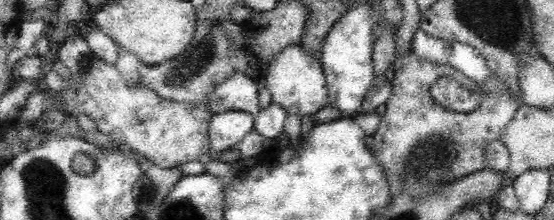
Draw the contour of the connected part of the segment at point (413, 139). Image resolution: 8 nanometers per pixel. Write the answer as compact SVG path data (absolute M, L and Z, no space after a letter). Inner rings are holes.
M412 48L406 52L396 52L391 69L394 76L390 99L385 103L386 111L373 134L371 147L386 170L391 196L406 193L419 199L486 168L486 147L500 138L502 130L523 105L521 98L512 98L508 90L499 84L494 72L489 71L484 82L474 82L449 64L420 58ZM441 76L454 78L470 91L486 93L485 102L469 114L458 114L436 105L429 88Z

